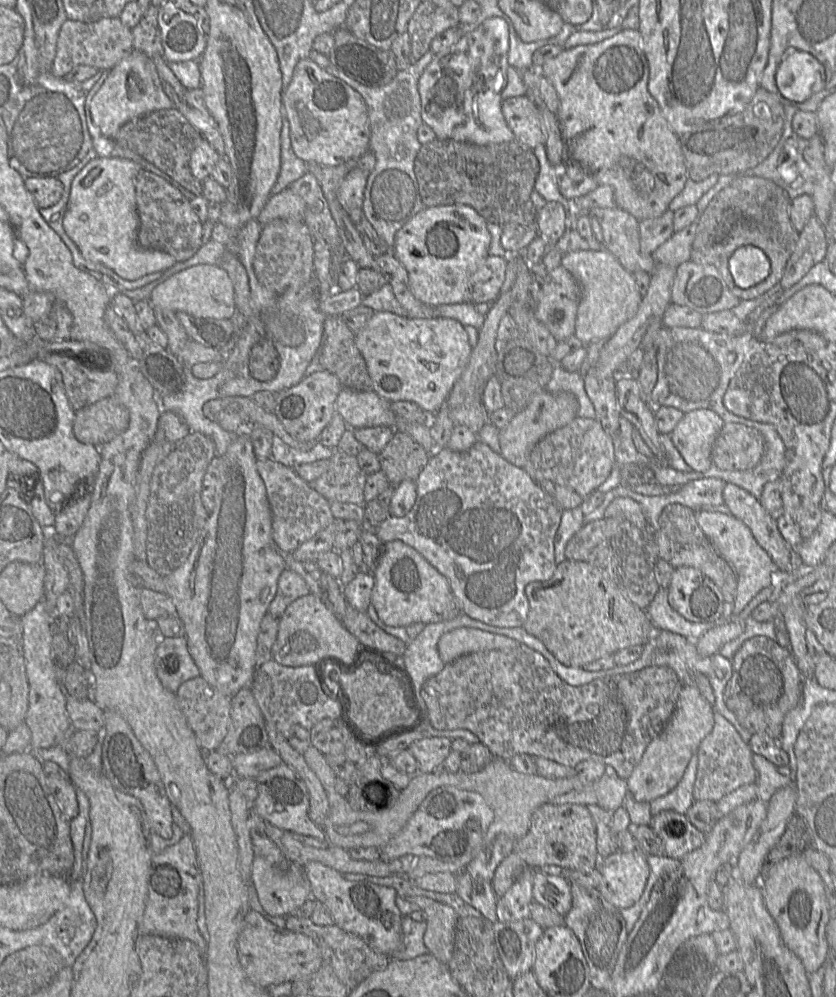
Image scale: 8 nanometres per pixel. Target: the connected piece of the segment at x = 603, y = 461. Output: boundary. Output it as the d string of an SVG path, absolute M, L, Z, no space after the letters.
M577 416L569 424L543 437L523 467L537 483L550 480L588 498L610 476L615 466L614 445L598 419Z

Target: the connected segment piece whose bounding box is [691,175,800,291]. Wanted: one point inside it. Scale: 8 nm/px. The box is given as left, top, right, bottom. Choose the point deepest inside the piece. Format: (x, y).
(751, 210)

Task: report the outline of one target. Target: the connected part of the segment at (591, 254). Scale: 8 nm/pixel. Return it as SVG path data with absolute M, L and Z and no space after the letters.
M607 250L573 251L563 256L560 265L572 274L581 287L582 298L577 310L575 336L584 346L594 341L608 340L622 324L636 314L643 296L637 288L634 276Z

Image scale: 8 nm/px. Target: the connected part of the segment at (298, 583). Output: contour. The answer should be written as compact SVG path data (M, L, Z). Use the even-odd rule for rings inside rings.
M285 568L278 578L276 595L268 607L268 613L280 618L289 604L309 593L305 580L298 573Z

